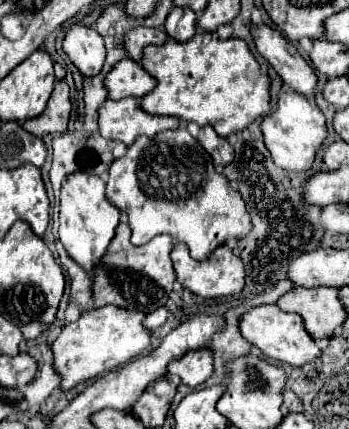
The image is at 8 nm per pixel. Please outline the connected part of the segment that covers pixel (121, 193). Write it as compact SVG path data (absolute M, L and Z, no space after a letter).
M185 128L167 130L157 138L137 138L137 142L129 146L127 154L113 160L113 164L109 166L105 192L109 202L127 212L129 226L133 230L131 242L137 246L149 242L153 236L169 234L175 240L187 244L195 260L207 260L213 250L217 250L217 246L225 244L229 238L241 240L251 232L251 216L247 212L243 196L231 188L229 180L223 174L215 172L209 154L205 154L203 146Z

